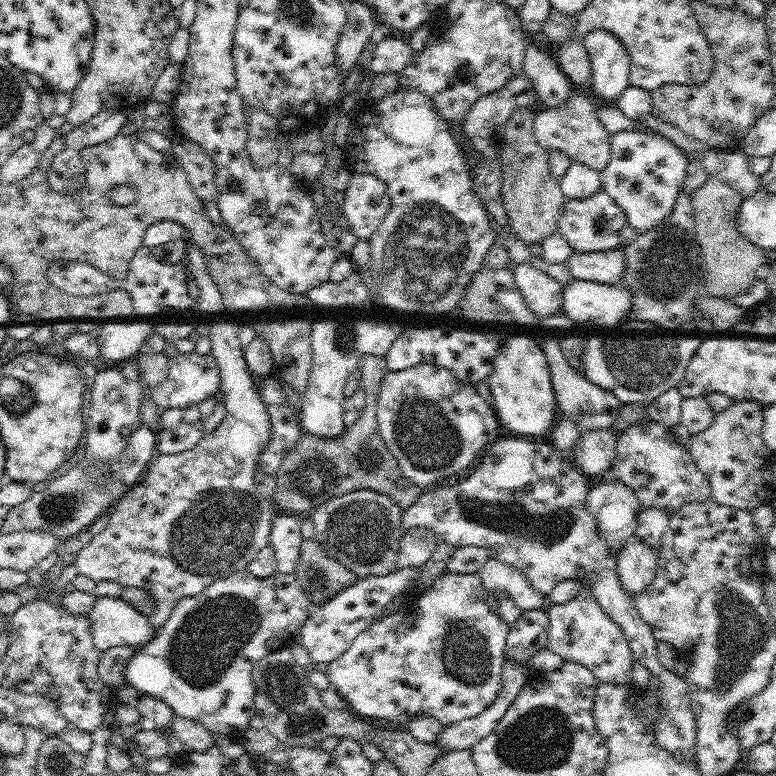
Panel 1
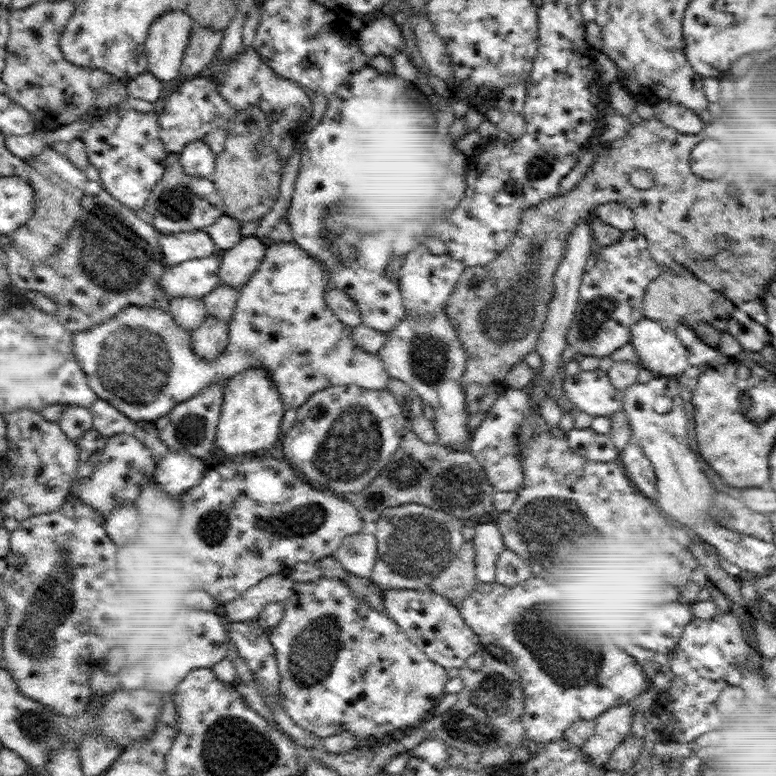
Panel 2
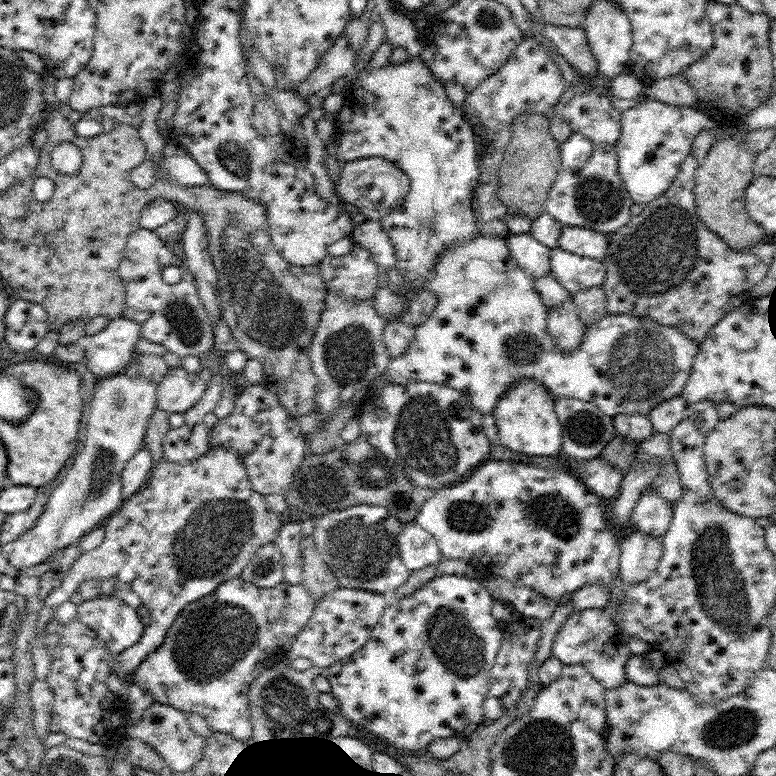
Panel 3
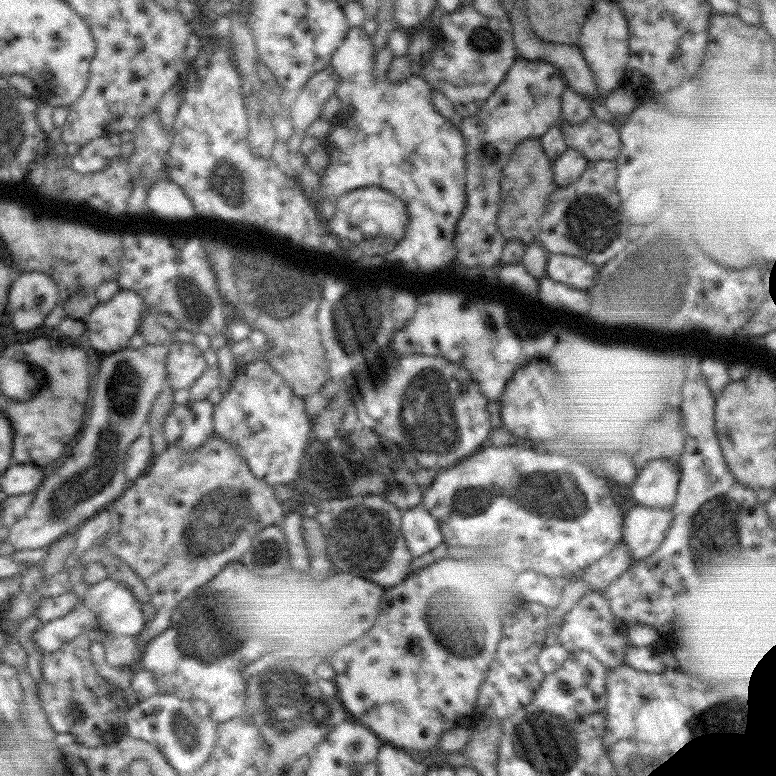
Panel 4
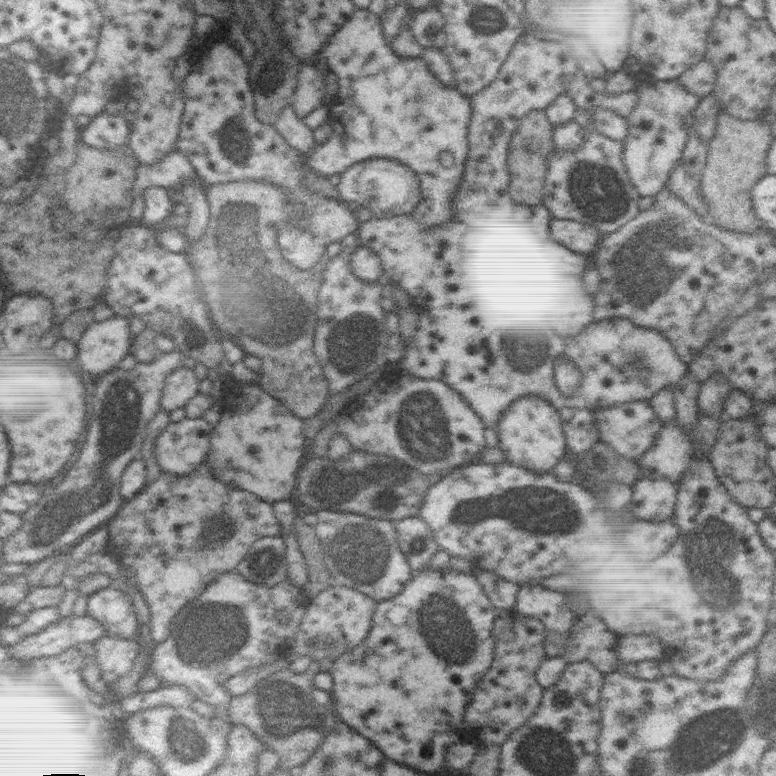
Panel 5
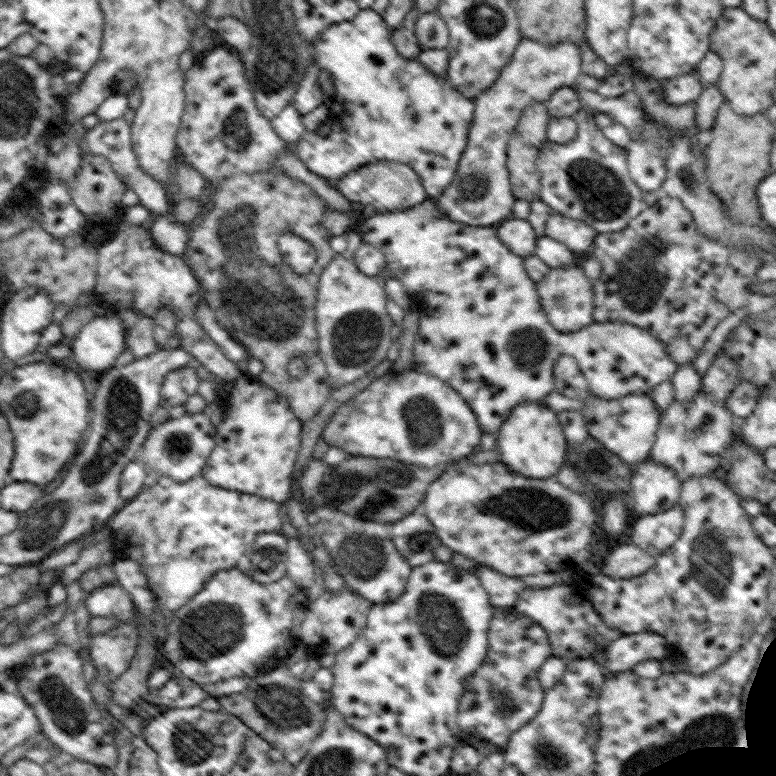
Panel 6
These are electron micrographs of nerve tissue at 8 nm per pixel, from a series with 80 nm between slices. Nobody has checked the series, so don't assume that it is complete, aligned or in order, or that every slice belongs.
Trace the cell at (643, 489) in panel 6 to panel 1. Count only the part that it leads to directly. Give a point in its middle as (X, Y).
(653, 521)

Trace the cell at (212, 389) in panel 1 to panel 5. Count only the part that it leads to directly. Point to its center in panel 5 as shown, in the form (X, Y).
(181, 386)

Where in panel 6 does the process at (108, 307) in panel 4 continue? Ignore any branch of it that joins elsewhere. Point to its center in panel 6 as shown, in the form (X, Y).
(98, 346)

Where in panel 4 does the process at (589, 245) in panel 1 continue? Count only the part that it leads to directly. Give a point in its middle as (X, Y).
(587, 218)

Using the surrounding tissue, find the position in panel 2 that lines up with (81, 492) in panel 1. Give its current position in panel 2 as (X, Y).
(694, 500)

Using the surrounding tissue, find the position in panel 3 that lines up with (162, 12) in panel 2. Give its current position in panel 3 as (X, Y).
(613, 12)

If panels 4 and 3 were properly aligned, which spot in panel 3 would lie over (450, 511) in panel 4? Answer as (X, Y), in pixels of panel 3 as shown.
(447, 524)

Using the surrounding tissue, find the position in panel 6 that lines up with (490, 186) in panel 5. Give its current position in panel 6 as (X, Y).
(490, 186)

